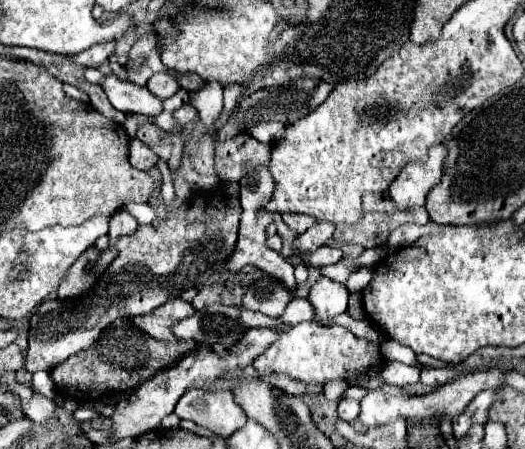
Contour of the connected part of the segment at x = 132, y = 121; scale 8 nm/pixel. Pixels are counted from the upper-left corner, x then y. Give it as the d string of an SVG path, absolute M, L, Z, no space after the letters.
M132 115L127 118L123 128L126 130L126 133L130 138L136 137L136 132L139 126L144 123L145 119L146 116L144 115Z

